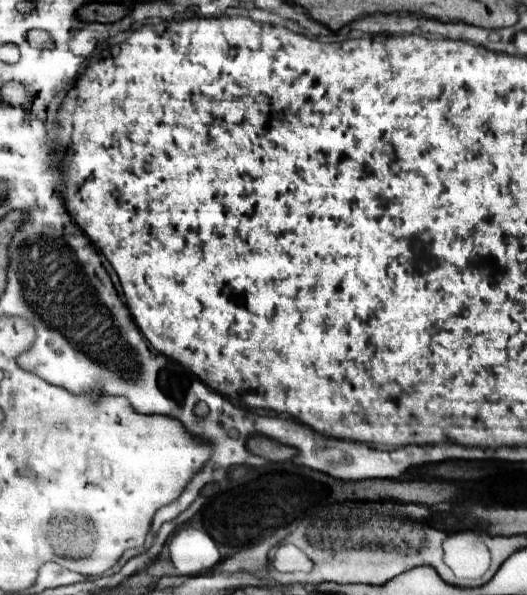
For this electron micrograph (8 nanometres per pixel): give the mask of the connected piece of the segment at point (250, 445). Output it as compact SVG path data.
M251 436L247 440L247 450L255 456L261 456L265 460L273 460L273 462L285 462L291 460L297 452L291 446L285 446L277 440L265 438L265 436Z

